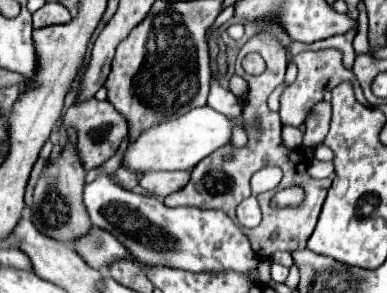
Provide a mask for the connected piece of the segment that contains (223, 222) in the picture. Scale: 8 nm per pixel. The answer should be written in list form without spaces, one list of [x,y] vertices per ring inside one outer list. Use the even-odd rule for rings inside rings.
[[[107,173],[85,185],[85,207],[91,223],[103,227],[127,243],[131,255],[139,263],[169,263],[187,271],[249,271],[255,269],[259,257],[251,249],[241,225],[233,223],[225,211],[197,207],[165,207],[159,197],[137,195],[111,181]]]

